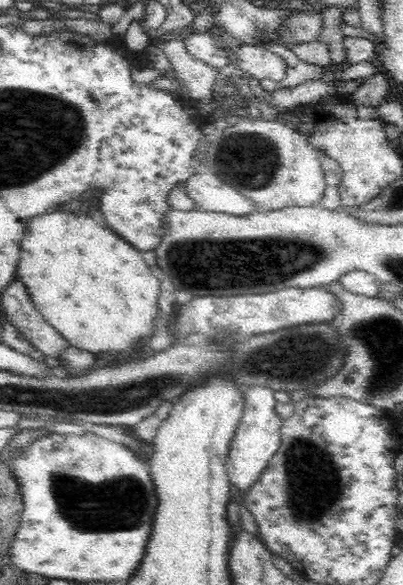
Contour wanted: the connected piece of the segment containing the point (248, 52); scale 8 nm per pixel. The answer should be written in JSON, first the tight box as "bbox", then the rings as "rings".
{"bbox":[225,43,286,82],"rings":[[[241,43],[236,51],[225,51],[231,62],[248,76],[257,80],[274,80],[280,82],[286,78],[286,60],[264,47]]]}

